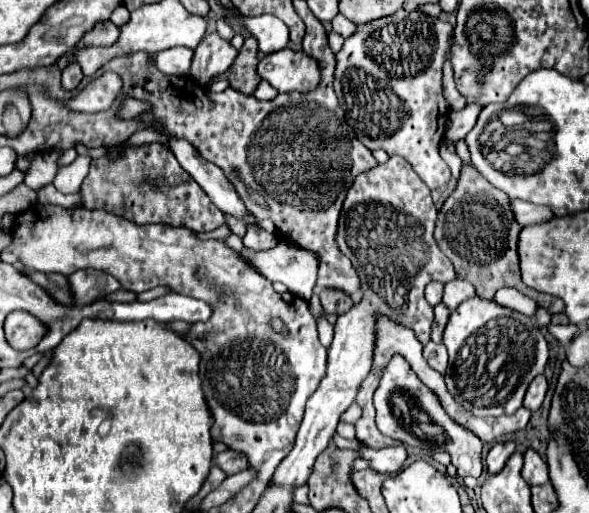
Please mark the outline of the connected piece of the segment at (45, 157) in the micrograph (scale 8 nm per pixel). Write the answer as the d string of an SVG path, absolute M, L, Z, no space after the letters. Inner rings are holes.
M59 148L35 154L31 160L31 166L25 172L23 182L33 190L37 190L39 186L51 184L57 174L57 158L59 158Z

